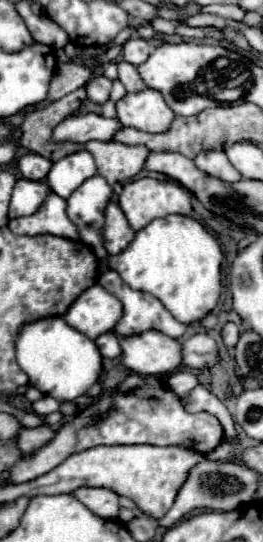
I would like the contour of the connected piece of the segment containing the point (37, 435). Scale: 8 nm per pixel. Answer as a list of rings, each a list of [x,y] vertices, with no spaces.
[[[22,426],[18,436],[16,436],[16,446],[22,454],[34,452],[38,448],[42,448],[50,438],[54,436],[54,432],[50,430],[50,426],[38,426],[38,428],[26,428]]]

